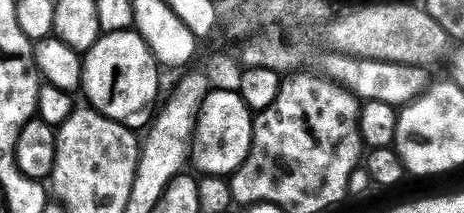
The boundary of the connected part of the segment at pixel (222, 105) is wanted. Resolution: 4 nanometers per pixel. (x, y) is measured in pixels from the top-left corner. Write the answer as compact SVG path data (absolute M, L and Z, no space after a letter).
M212 90L205 97L196 119L195 136L190 145L190 163L200 168L203 176L230 178L249 158L253 146L255 116L238 91Z

